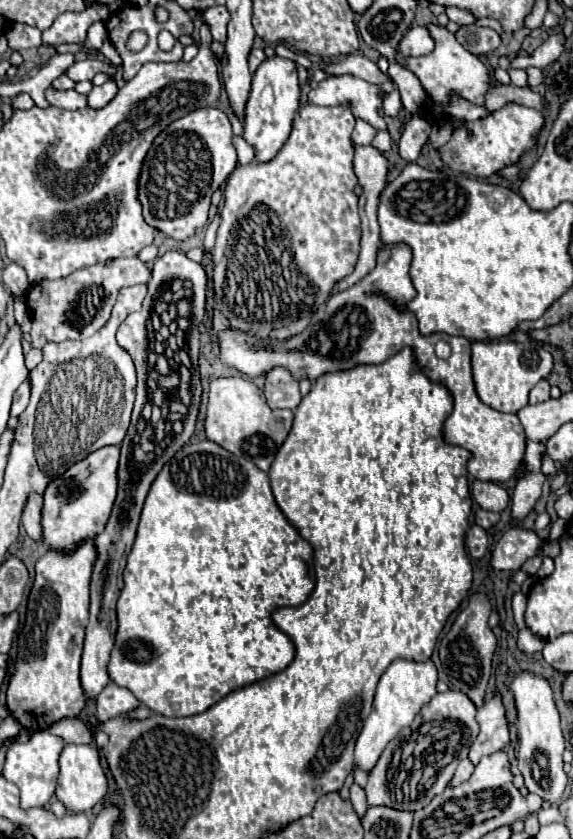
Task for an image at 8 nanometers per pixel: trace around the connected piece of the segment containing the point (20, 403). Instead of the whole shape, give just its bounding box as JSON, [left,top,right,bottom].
[11,382,29,418]

